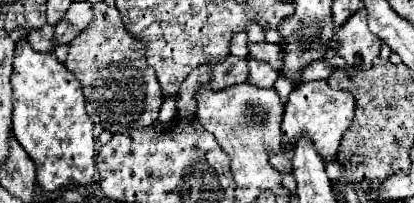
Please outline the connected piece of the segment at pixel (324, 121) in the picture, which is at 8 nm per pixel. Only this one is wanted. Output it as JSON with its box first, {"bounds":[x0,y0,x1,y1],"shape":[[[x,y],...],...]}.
{"bounds":[282,80,354,160],"shape":[[[326,80],[316,82],[300,82],[292,90],[286,102],[284,122],[282,122],[282,140],[288,142],[288,146],[294,146],[300,136],[308,136],[312,144],[316,146],[316,152],[322,160],[328,160],[338,152],[340,140],[344,132],[348,130],[350,122],[354,118],[354,98],[350,92],[344,90],[332,90]]]}

